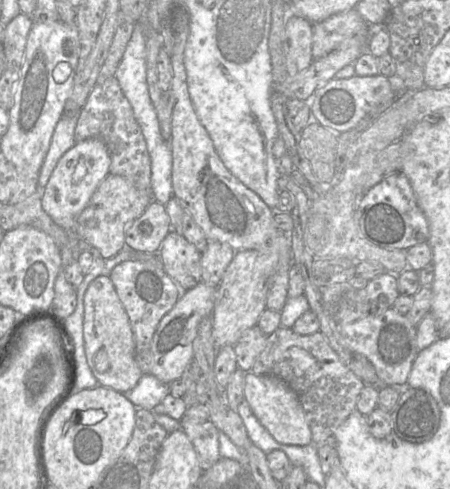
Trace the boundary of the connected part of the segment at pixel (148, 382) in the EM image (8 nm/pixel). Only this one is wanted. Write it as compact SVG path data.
M143 374L137 385L123 394L136 408L153 410L168 393L169 385L151 374Z

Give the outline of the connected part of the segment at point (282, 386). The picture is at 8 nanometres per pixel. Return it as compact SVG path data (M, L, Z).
M249 371L244 376L243 397L261 425L278 443L298 446L312 443L311 430L298 396L282 379Z

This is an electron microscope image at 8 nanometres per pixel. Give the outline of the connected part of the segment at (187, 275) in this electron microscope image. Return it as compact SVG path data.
M171 230L158 251L161 266L182 291L201 282L201 252L183 236Z

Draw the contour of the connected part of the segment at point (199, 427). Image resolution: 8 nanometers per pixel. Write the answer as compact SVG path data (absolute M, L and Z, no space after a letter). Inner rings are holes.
M182 417L180 426L196 451L202 471L211 468L221 458L219 454L219 430L209 420L195 422L188 417Z

